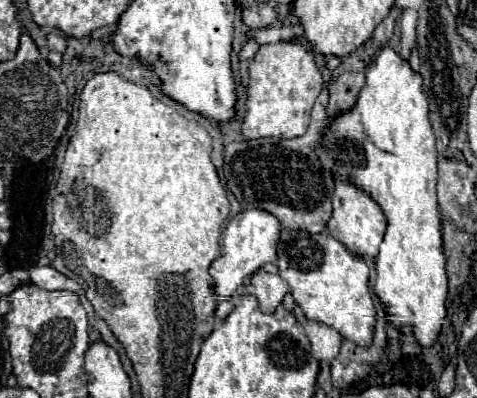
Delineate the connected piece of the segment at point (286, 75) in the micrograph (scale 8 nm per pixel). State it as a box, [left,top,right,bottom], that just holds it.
[241,40,323,140]

